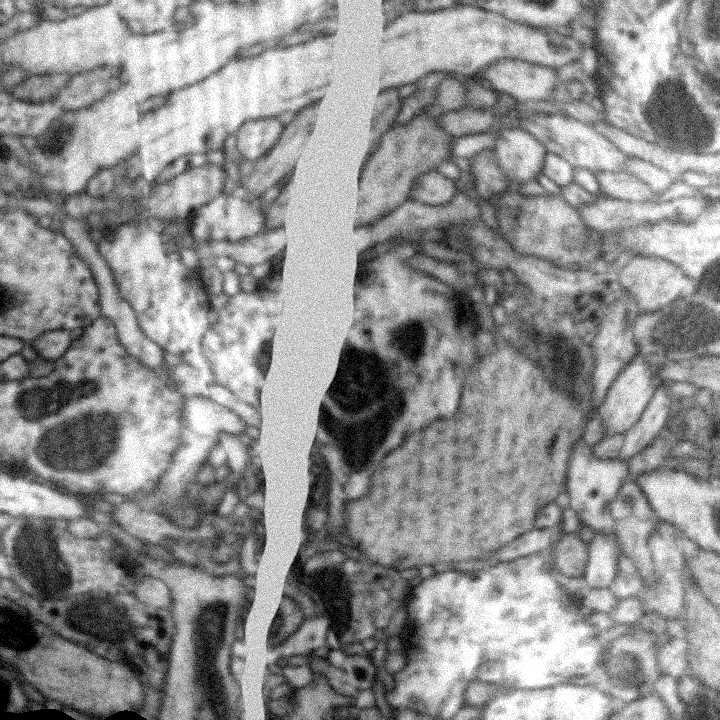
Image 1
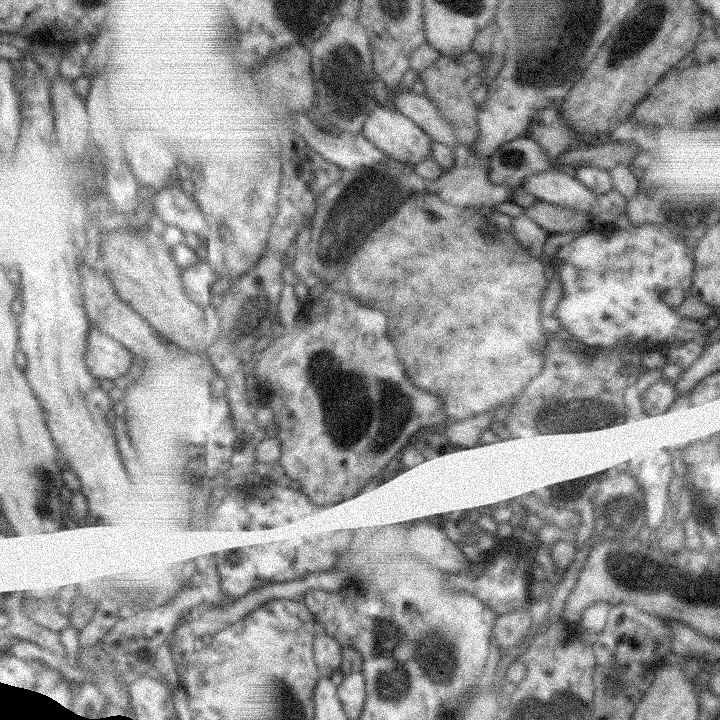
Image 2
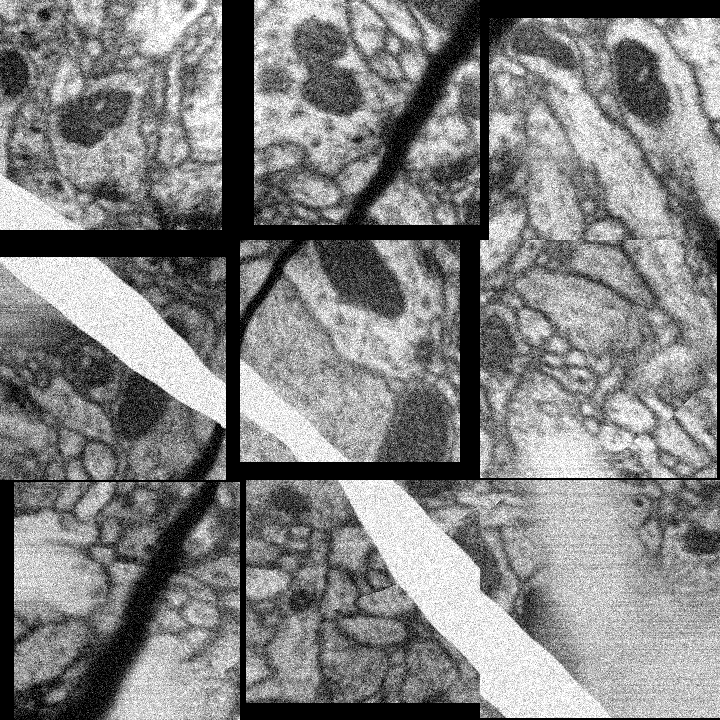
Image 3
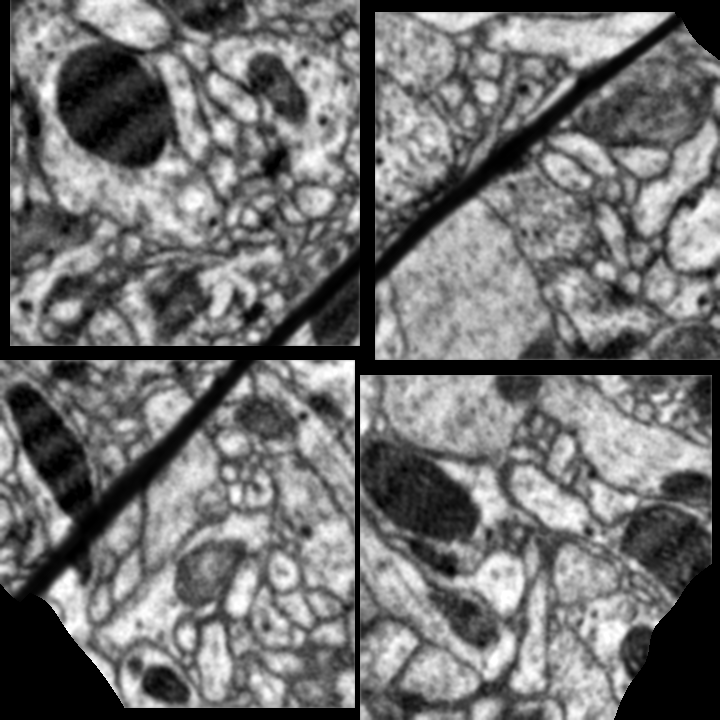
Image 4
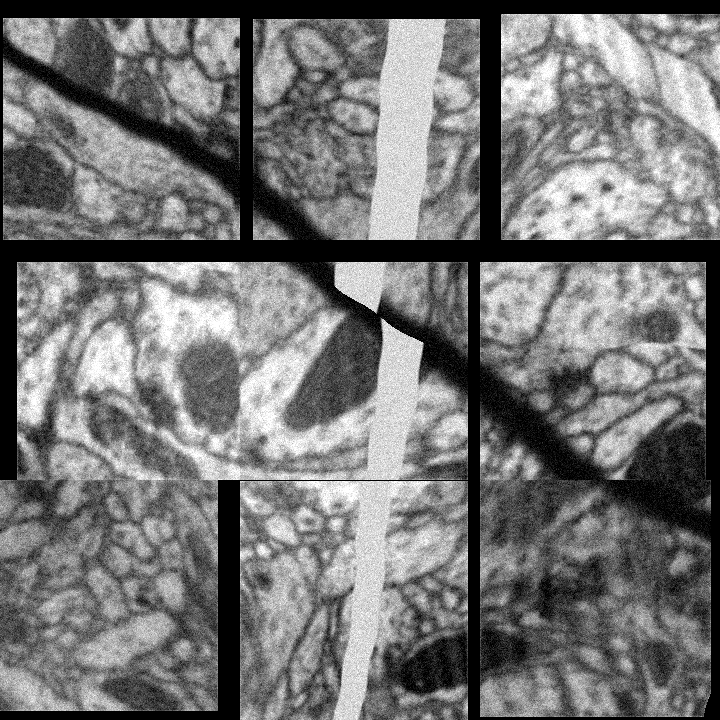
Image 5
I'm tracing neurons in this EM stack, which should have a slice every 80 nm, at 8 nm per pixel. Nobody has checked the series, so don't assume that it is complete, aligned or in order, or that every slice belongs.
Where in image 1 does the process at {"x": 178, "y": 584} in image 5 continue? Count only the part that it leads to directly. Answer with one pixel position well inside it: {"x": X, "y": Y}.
{"x": 521, "y": 153}

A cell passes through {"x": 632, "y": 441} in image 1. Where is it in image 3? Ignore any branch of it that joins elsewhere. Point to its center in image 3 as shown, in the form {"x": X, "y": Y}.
{"x": 376, "y": 633}

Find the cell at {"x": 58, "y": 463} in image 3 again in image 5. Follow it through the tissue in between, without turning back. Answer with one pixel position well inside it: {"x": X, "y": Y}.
{"x": 314, "y": 54}

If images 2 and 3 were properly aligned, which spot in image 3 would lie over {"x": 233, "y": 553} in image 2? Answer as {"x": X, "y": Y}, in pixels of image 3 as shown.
{"x": 473, "y": 106}

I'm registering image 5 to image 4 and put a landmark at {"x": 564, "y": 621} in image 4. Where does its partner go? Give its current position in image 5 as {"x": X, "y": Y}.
{"x": 33, "y": 321}

